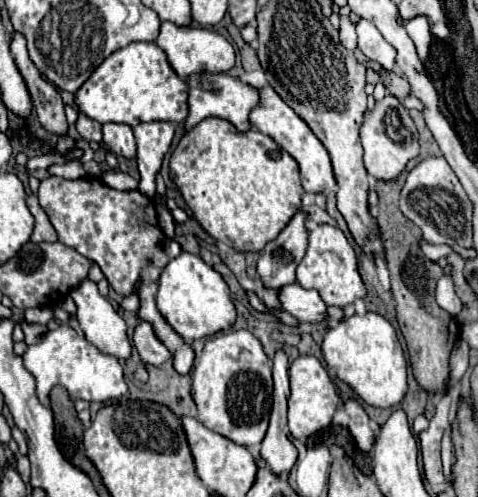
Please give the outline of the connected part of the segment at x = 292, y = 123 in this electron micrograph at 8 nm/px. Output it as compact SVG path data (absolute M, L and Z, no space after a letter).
M257 87L257 91L259 91L259 103L249 113L249 123L261 133L269 135L277 145L281 145L299 163L301 183L305 191L321 193L323 189L335 189L337 183L333 177L329 153L323 147L323 143L315 137L315 133L309 129L309 125L275 93L273 87Z

